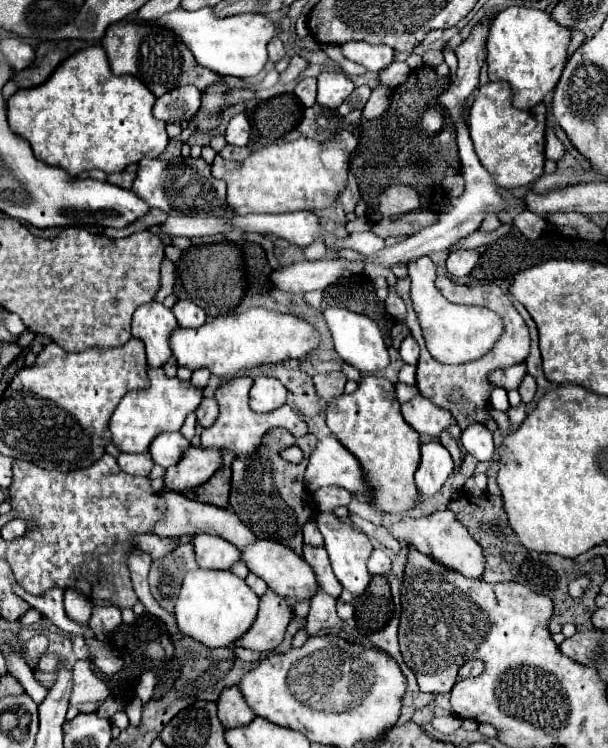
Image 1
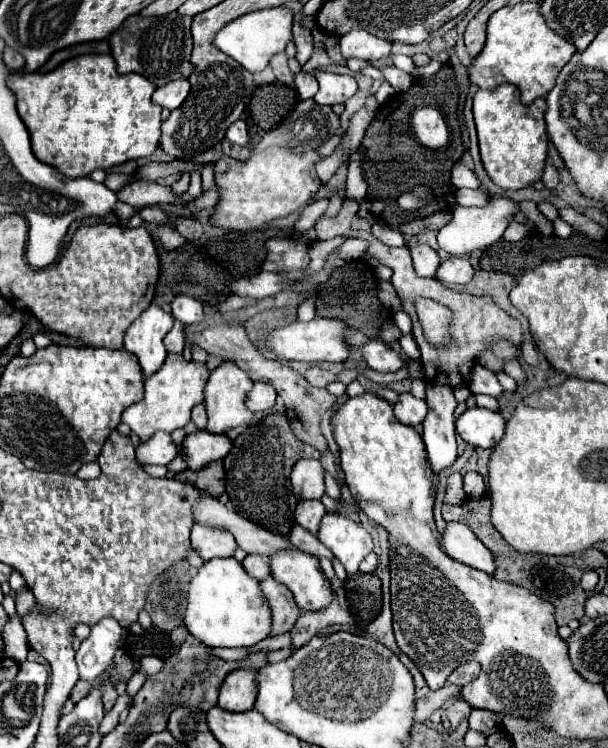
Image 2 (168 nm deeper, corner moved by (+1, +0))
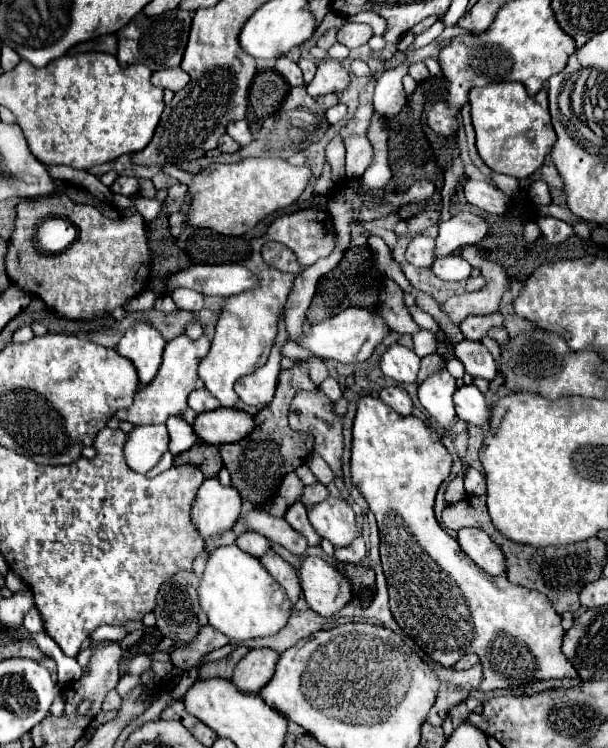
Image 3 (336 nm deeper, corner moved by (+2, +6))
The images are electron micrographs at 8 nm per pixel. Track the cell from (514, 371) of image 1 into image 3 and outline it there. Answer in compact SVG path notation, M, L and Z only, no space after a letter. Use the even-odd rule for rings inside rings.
M494 312L490 316L468 316L468 320L462 320L462 334L468 340L480 340L488 334L492 326L502 326L502 314Z

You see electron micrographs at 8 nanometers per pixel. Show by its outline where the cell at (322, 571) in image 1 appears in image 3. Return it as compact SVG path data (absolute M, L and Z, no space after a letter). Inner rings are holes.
M300 500L286 510L284 518L286 518L286 522L288 522L294 530L298 530L302 536L306 536L306 540L308 540L310 546L320 544L322 538L314 532L312 524L310 524L310 520L308 520L308 516L306 516L306 506L304 506Z

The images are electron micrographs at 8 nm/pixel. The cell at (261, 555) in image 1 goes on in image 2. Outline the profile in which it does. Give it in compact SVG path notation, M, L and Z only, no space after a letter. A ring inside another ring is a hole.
M295 548L279 550L269 556L269 568L271 576L293 592L301 610L321 610L331 602L331 584L315 556Z

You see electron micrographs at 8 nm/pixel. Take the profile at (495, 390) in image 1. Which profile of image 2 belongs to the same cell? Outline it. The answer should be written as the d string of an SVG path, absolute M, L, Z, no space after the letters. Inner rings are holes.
M475 364L473 372L471 372L469 390L473 394L489 394L489 396L495 396L495 398L499 398L503 394L503 388L501 388L497 376L491 370L485 370L479 364Z

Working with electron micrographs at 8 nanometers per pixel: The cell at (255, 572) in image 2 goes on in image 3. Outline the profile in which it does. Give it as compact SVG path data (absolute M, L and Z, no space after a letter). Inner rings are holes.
M242 532L238 538L236 538L236 546L252 556L262 556L270 550L270 544L268 540L262 536L262 534L256 534L256 532Z

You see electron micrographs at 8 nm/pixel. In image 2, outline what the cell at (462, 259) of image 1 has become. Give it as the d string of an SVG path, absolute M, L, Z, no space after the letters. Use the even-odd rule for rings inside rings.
M451 256L441 262L437 270L437 278L443 284L467 284L473 278L473 266L465 256Z

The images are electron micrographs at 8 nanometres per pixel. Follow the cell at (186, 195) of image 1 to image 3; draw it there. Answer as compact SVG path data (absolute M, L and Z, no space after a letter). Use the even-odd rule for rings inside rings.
M118 176L114 180L114 184L110 186L110 190L114 194L122 194L122 196L136 196L138 194L138 178L128 178L128 176Z

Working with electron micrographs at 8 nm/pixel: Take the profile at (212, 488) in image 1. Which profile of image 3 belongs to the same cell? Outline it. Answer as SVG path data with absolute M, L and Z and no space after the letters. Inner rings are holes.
M196 442L192 446L194 450L186 450L178 456L174 456L174 464L192 464L196 468L200 468L200 472L208 478L208 476L216 476L222 468L222 458L220 452L216 450L218 446L206 444L206 442Z

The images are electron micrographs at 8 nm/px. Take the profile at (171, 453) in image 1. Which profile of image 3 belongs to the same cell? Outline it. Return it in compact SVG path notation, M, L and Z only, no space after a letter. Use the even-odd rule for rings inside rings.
M164 424L136 426L124 444L124 458L128 466L138 474L146 474L168 450L168 440L170 436Z

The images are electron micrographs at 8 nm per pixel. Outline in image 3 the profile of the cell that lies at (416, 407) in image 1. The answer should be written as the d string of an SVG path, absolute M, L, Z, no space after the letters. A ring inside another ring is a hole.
M400 386L382 388L380 398L382 398L384 404L394 408L398 414L402 414L402 416L412 414L412 400L410 400L410 396L408 396L408 392L404 388L400 388Z

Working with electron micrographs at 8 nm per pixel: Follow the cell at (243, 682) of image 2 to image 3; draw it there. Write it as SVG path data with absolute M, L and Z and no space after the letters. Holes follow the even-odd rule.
M254 648L250 650L236 666L232 682L242 692L258 692L264 688L276 672L278 654L272 648Z

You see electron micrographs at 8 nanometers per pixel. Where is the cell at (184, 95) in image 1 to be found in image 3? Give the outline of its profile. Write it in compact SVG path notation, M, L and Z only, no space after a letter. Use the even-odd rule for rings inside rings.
M166 68L166 70L158 70L158 72L152 74L152 84L154 86L170 88L174 92L184 88L188 84L188 80L190 80L190 76L182 68Z

